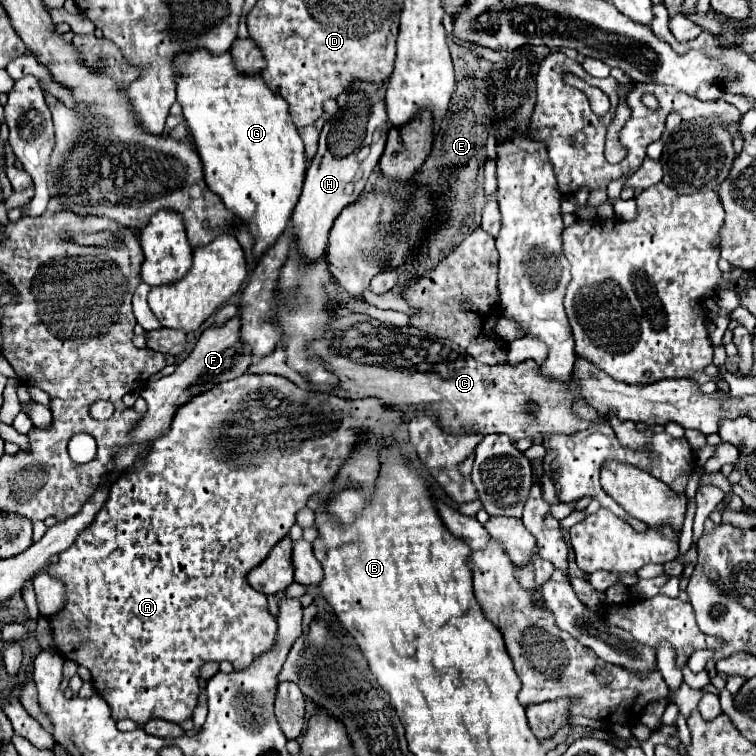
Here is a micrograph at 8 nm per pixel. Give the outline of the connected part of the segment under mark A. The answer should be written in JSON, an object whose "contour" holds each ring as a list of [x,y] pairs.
{"contour":[[[245,372],[235,380],[223,382],[211,388],[211,392],[195,396],[193,400],[189,400],[189,404],[185,404],[185,408],[177,410],[169,436],[153,440],[153,448],[145,452],[145,460],[137,460],[137,464],[129,468],[129,472],[125,472],[125,476],[121,476],[117,484],[113,484],[105,508],[95,516],[95,522],[89,524],[85,532],[81,532],[79,542],[61,552],[59,562],[49,566],[49,574],[61,578],[67,584],[65,608],[53,618],[49,618],[57,648],[61,656],[91,670],[93,676],[91,684],[95,686],[99,696],[109,704],[111,716],[115,720],[131,718],[143,726],[153,718],[165,718],[169,722],[181,724],[193,716],[193,710],[197,706],[199,668],[205,662],[229,660],[233,664],[233,670],[245,670],[261,654],[273,648],[277,636],[277,620],[267,610],[267,596],[253,590],[247,584],[245,580],[247,572],[257,564],[261,564],[265,556],[271,552],[271,548],[289,532],[289,528],[295,524],[297,510],[303,508],[313,494],[329,490],[329,484],[337,474],[337,464],[341,464],[341,456],[345,456],[345,452],[349,452],[349,444],[353,444],[353,430],[357,432],[357,428],[369,428],[371,432],[389,436],[399,420],[401,414],[393,412],[389,406],[373,398],[343,400],[333,394],[317,394],[301,390],[297,384],[293,384],[283,376],[251,374],[251,372]]]}

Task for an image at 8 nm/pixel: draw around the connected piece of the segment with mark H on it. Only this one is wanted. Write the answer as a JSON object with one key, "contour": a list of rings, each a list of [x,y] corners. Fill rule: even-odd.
{"contour":[[[375,96],[375,106],[377,108],[373,108],[373,112],[369,114],[369,120],[367,120],[367,126],[365,126],[365,136],[363,136],[361,144],[351,154],[335,156],[327,148],[327,142],[321,140],[319,150],[317,150],[315,158],[311,160],[311,166],[307,168],[307,176],[305,176],[305,182],[303,182],[303,192],[301,192],[299,202],[293,210],[293,228],[297,232],[297,244],[301,244],[301,252],[305,252],[305,256],[313,256],[313,260],[317,256],[325,254],[327,238],[329,238],[329,232],[331,232],[331,226],[333,226],[335,218],[341,214],[343,208],[347,208],[349,204],[355,204],[355,200],[359,200],[373,168],[377,166],[377,162],[383,154],[385,120],[387,120],[383,98]],[[377,128],[381,130],[381,136],[375,142]]]}

